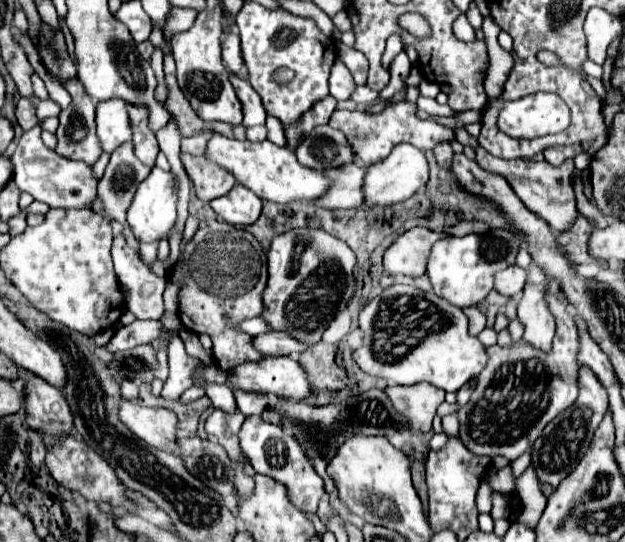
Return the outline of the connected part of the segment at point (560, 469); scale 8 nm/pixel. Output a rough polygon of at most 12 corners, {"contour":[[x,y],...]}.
{"contour":[[579,366],[579,396],[533,444],[541,484],[557,488],[587,452],[607,392]]}

